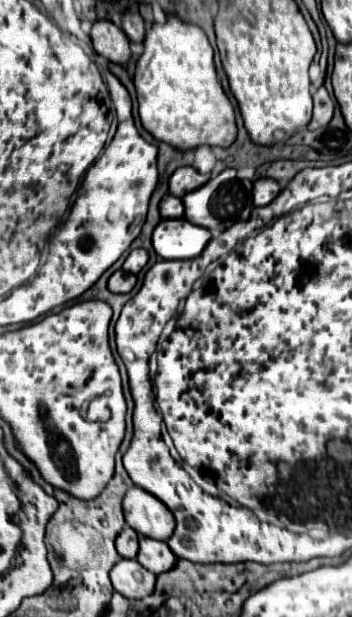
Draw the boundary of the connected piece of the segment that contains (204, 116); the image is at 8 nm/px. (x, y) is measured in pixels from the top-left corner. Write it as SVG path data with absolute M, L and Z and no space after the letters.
M168 17L164 25L154 23L148 29L144 55L136 65L134 85L142 127L156 141L164 141L178 151L190 151L200 145L226 149L236 141L238 127L234 107L216 79L212 57L214 51L204 31L178 17Z

